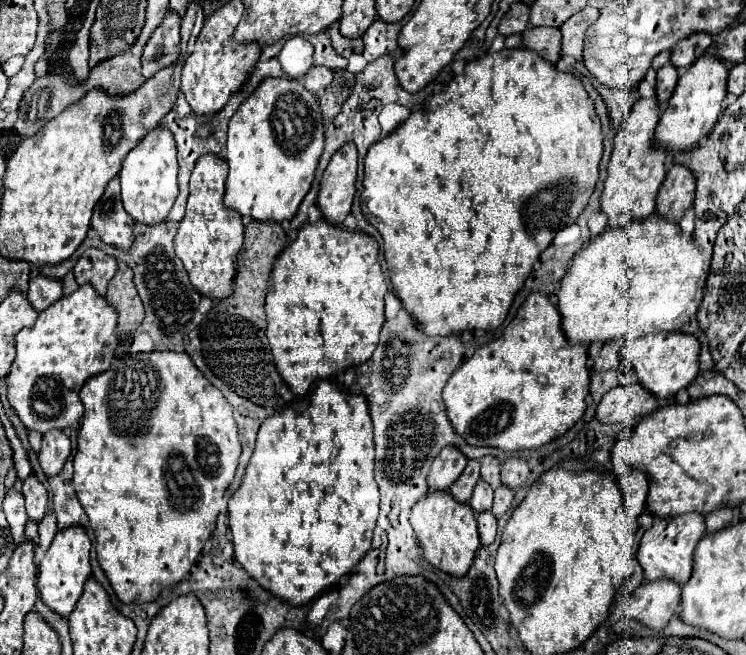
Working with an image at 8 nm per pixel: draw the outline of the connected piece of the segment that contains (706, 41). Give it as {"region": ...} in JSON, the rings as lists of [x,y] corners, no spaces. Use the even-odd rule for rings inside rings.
{"region":[[[696,32],[696,34],[680,40],[680,44],[674,46],[670,62],[676,68],[688,68],[706,52],[706,48],[710,44],[712,44],[712,36],[708,32]]]}

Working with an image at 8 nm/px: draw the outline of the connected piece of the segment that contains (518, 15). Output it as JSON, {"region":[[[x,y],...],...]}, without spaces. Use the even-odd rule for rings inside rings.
{"region":[[[516,2],[510,6],[510,10],[504,14],[504,18],[498,24],[498,34],[510,36],[510,34],[522,34],[526,30],[530,16],[530,8],[524,2]]]}

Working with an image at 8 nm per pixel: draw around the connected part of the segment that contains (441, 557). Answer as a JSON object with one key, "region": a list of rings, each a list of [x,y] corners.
{"region":[[[430,492],[422,500],[418,500],[410,514],[410,524],[422,548],[422,558],[430,562],[434,568],[452,574],[452,576],[466,576],[476,550],[480,548],[478,528],[476,528],[476,514],[468,504],[456,502],[450,498],[448,492]]]}

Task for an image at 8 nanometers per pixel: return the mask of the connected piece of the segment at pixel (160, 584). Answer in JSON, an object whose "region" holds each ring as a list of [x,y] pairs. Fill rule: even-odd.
{"region":[[[150,352],[150,354],[140,354],[138,358],[126,356],[122,360],[114,360],[108,372],[90,378],[84,384],[84,388],[80,390],[80,400],[84,404],[84,416],[82,416],[82,426],[78,432],[78,452],[74,456],[74,490],[76,490],[78,502],[82,504],[84,512],[90,518],[90,526],[94,530],[96,544],[98,544],[96,546],[98,562],[120,602],[124,604],[154,602],[164,588],[178,584],[190,574],[190,568],[194,566],[206,540],[212,536],[216,528],[216,518],[220,514],[224,492],[234,480],[238,458],[242,454],[242,448],[238,442],[238,426],[232,416],[232,406],[228,404],[228,400],[224,400],[224,396],[220,396],[218,388],[212,388],[212,384],[204,380],[202,372],[192,364],[186,352],[182,354]]]}

